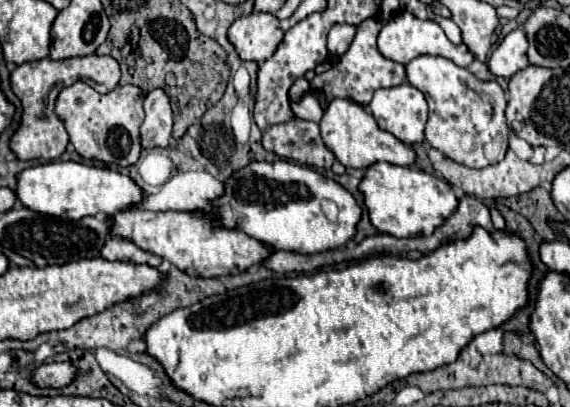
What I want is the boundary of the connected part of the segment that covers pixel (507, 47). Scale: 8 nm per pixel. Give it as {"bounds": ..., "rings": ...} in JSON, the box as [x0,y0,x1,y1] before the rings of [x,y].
{"bounds":[488,27,530,77],"rings":[[[518,27],[512,33],[508,33],[500,41],[500,45],[494,49],[490,63],[488,63],[490,71],[496,77],[512,77],[516,71],[530,65],[526,57],[526,49],[528,49],[526,33],[522,27]]]}

